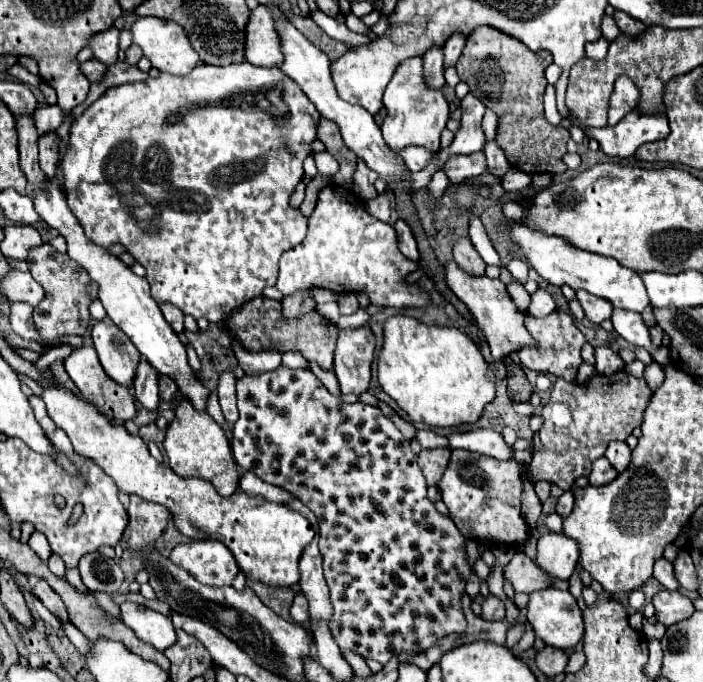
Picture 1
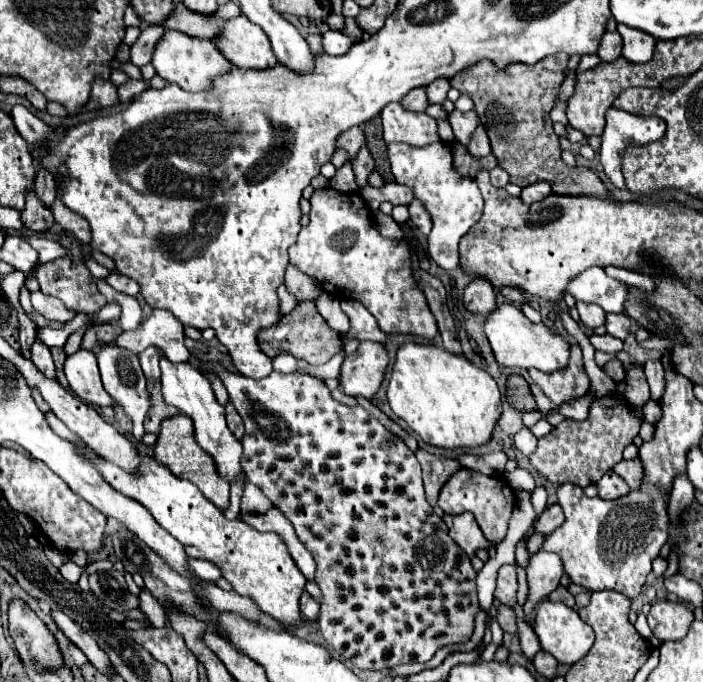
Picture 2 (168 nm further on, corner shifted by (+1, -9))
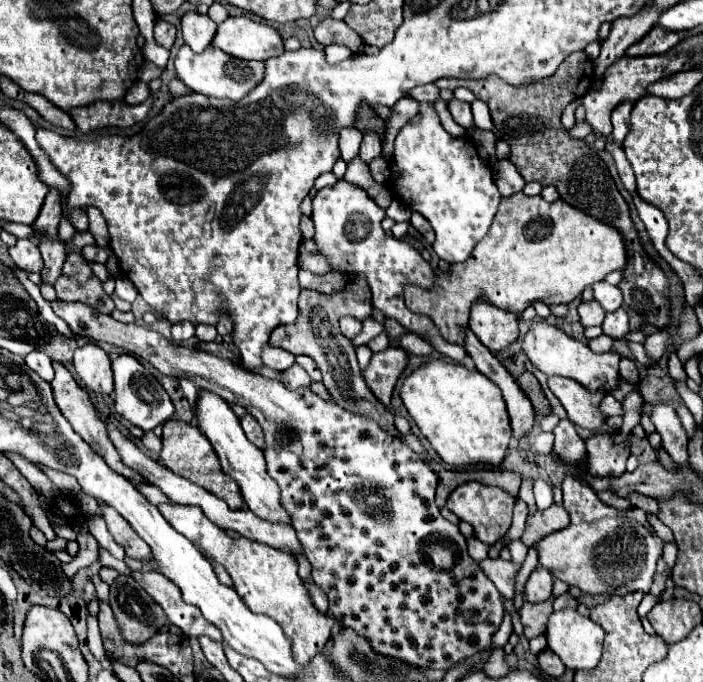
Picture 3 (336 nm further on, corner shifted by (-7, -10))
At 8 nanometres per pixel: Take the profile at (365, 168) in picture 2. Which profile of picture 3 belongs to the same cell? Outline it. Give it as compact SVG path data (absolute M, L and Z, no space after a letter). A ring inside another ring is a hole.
M365 132L363 142L361 142L361 150L359 150L359 158L363 162L371 162L373 158L381 156L381 150L383 150L383 146L381 146L379 136L375 132Z

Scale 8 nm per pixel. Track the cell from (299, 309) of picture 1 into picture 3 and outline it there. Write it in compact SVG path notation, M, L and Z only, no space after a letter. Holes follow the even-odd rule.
M303 240L301 242L301 250L299 250L299 268L309 270L317 276L327 274L331 268L329 264L323 260L323 256L319 256L319 252L315 252L315 244L313 240Z

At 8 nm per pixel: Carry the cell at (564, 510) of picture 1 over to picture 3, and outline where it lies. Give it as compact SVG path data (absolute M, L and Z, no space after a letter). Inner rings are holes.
M553 504L543 512L535 512L535 516L531 516L527 520L527 528L525 528L525 534L521 536L521 542L527 546L533 546L541 538L545 538L557 530L563 530L567 524L569 524L567 510L563 506Z

